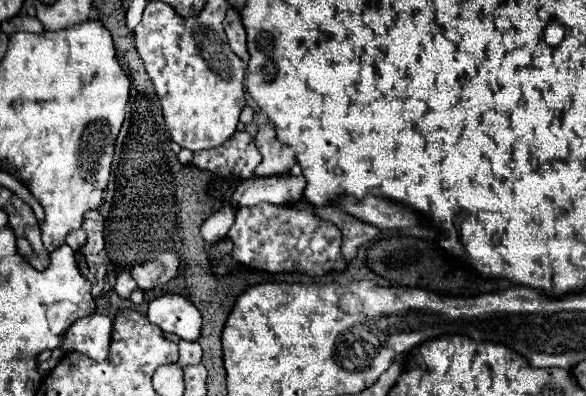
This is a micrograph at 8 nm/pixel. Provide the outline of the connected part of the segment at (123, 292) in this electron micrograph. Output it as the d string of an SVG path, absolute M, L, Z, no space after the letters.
M122 270L122 272L118 272L114 290L120 290L120 296L122 296L122 298L130 298L130 292L132 292L134 288L136 288L136 282L132 280L130 272L128 272L128 270Z

